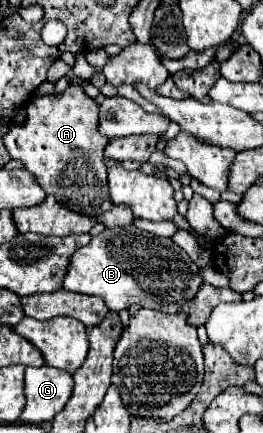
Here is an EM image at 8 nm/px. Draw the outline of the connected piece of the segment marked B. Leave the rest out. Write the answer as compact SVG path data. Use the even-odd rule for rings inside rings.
M134 226L104 230L90 244L74 252L64 288L70 292L102 296L112 312L120 312L132 304L154 308L160 312L178 312L204 284L200 266L174 244Z

